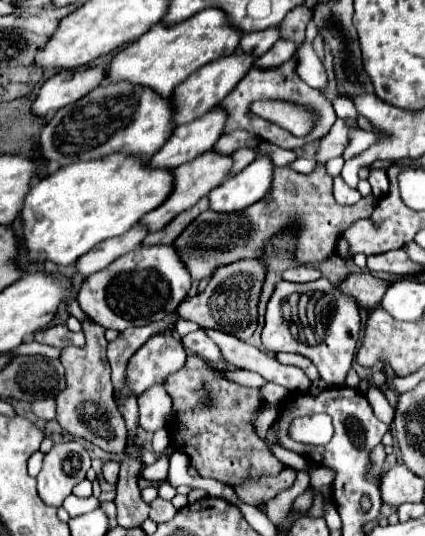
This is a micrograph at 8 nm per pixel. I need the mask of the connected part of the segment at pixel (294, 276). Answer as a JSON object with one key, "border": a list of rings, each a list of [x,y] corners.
{"border":[[[297,265],[297,267],[289,267],[287,271],[283,271],[283,279],[291,283],[309,283],[309,281],[317,281],[319,277],[323,277],[321,271],[311,265]]]}

